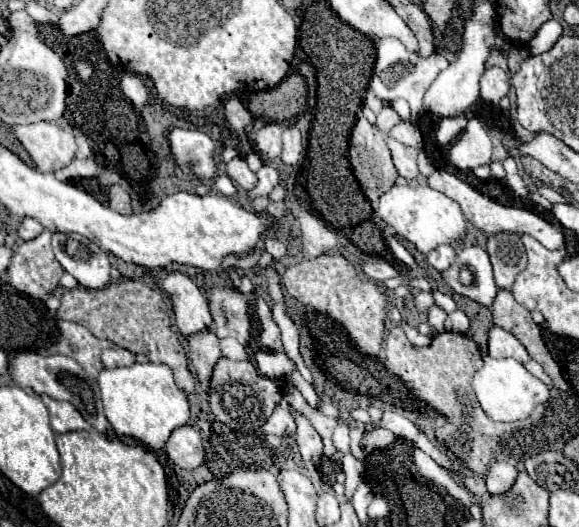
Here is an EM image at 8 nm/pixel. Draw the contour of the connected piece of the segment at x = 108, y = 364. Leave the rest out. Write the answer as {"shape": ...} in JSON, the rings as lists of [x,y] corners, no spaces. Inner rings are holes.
{"shape":[[[113,346],[113,348],[103,350],[101,360],[103,360],[103,366],[105,366],[105,368],[115,368],[115,366],[131,366],[131,364],[135,362],[135,354],[133,354],[133,352],[129,352],[129,350],[125,350],[125,348]]]}

